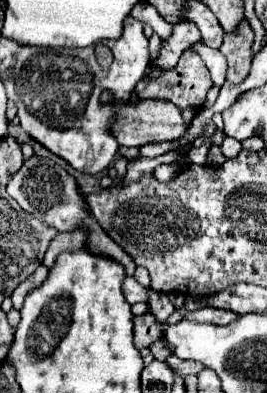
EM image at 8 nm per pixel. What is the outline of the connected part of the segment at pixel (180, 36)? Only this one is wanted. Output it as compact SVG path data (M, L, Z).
M181 21L179 25L175 25L173 35L163 43L161 55L155 61L155 65L163 67L163 69L171 69L177 65L177 59L181 57L181 53L185 49L189 49L193 43L201 41L201 31L193 21Z

